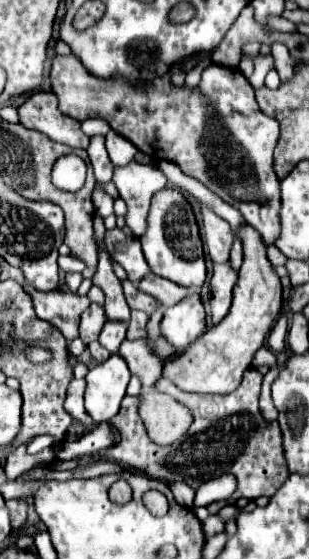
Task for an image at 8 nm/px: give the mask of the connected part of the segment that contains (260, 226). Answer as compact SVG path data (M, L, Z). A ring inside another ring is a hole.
M57 55L51 63L51 91L55 93L59 109L65 115L77 117L79 121L87 117L105 119L115 133L129 139L139 151L151 155L157 161L167 159L177 163L185 175L195 177L223 201L239 209L245 221L261 233L267 245L275 245L281 233L281 181L273 171L273 149L279 139L279 123L261 113L255 101L255 91L239 69L211 63L203 71L201 83L195 89L175 89L169 85L169 77L159 77L145 91L139 91L117 79L93 77L83 69L81 61L75 55Z

